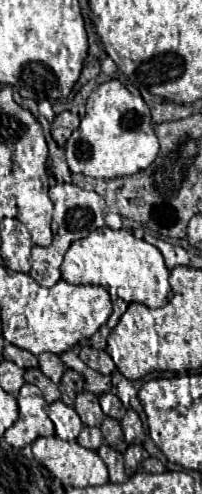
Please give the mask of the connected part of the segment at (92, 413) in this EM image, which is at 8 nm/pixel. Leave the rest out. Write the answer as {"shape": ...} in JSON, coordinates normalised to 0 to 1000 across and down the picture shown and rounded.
{"shape":[[[396,796],[376,804],[376,836],[396,840],[406,856],[426,864],[485,864],[515,848],[515,836],[495,828],[495,816],[485,816],[485,800],[465,796]]]}

